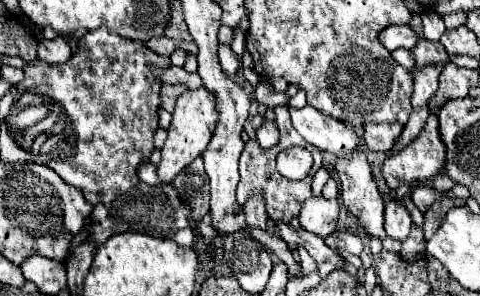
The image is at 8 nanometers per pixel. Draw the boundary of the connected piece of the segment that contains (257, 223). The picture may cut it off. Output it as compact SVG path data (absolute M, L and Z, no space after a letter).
M252 195L246 205L244 205L244 217L246 217L246 223L250 227L258 227L258 229L266 229L268 225L268 215L266 215L266 209L264 209L264 201L262 201L262 195Z

